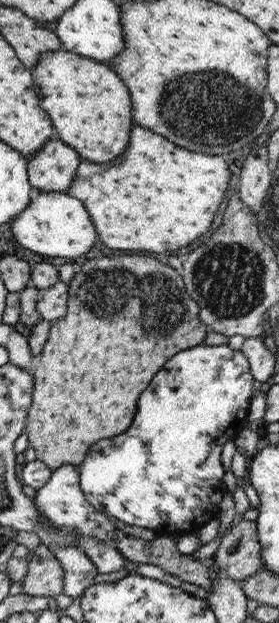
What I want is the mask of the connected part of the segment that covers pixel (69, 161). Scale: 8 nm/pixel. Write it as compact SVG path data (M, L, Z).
M56 136L50 138L37 152L25 155L27 180L34 192L66 193L77 168L78 153Z

